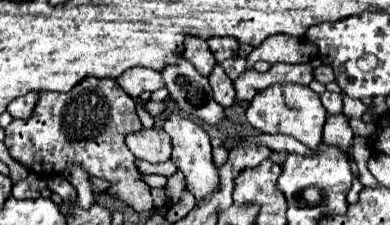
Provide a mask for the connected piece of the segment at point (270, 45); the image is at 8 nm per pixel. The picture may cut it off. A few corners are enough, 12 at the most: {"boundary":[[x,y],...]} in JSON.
{"boundary":[[277,34],[247,56],[246,70],[257,60],[269,64],[313,62],[315,44]]}

